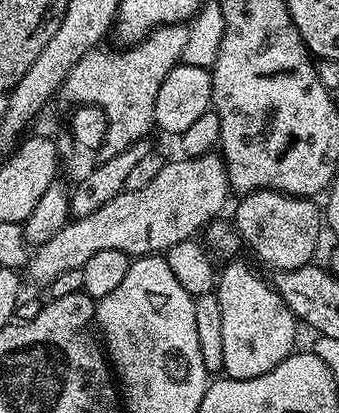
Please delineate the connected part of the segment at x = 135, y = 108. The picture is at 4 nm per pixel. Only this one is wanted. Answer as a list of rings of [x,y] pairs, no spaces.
[[[166,24],[163,28],[154,28],[142,40],[137,40],[135,44],[125,47],[124,52],[111,52],[108,46],[101,46],[99,48],[91,48],[83,58],[78,62],[78,66],[74,66],[74,70],[70,70],[70,74],[66,78],[66,82],[60,87],[58,93],[59,99],[64,99],[68,106],[79,106],[82,104],[93,104],[98,106],[106,114],[108,119],[108,133],[103,139],[103,144],[96,153],[98,162],[106,161],[109,158],[114,158],[114,154],[122,154],[122,150],[126,150],[131,144],[136,144],[138,141],[145,139],[149,134],[148,131],[153,131],[156,119],[154,118],[154,102],[158,102],[158,90],[162,86],[162,82],[166,82],[166,74],[170,74],[170,70],[174,70],[174,66],[181,63],[180,55],[182,49],[186,46],[186,38],[188,37],[188,29],[184,24]]]

